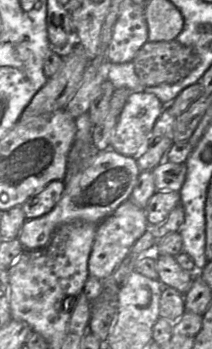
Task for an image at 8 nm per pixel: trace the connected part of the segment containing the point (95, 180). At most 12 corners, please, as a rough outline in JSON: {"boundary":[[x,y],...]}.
{"boundary":[[94,152],[56,206],[27,219],[24,249],[66,223],[99,224],[129,199],[136,157]]}

